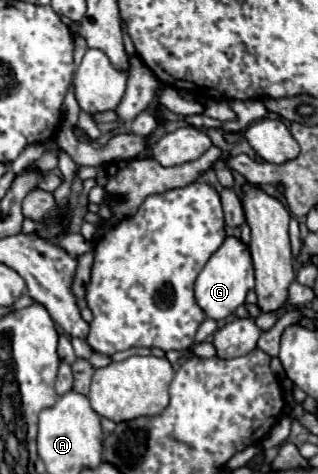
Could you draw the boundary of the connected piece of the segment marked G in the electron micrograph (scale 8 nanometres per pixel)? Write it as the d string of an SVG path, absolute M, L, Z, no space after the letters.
M226 237L196 279L196 301L204 309L206 317L220 321L232 315L234 309L244 303L250 289L254 289L254 269L248 245L238 237Z

